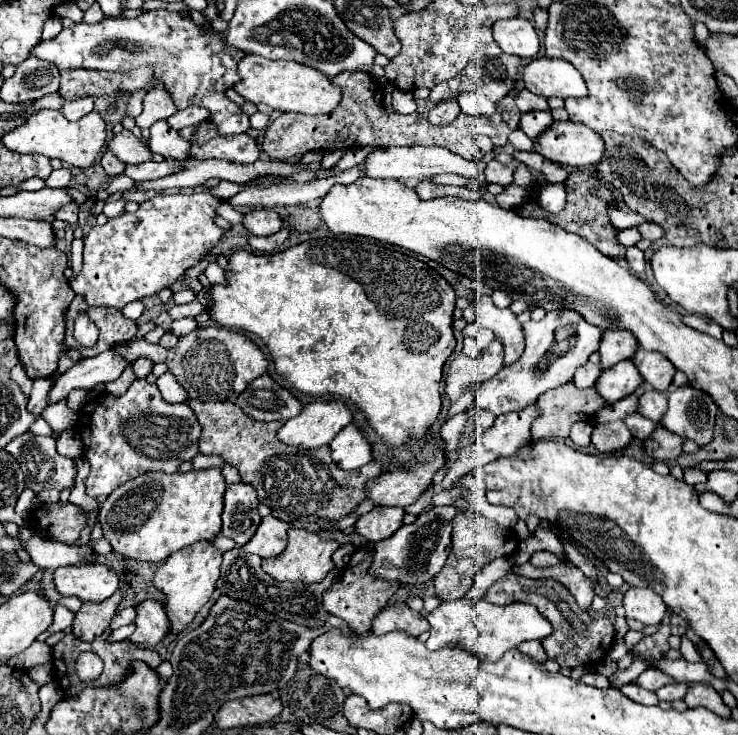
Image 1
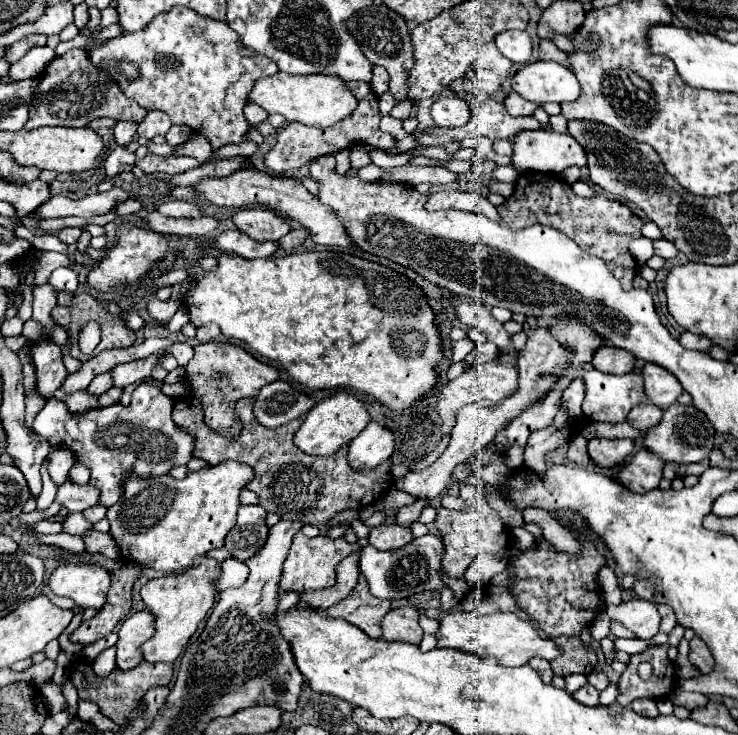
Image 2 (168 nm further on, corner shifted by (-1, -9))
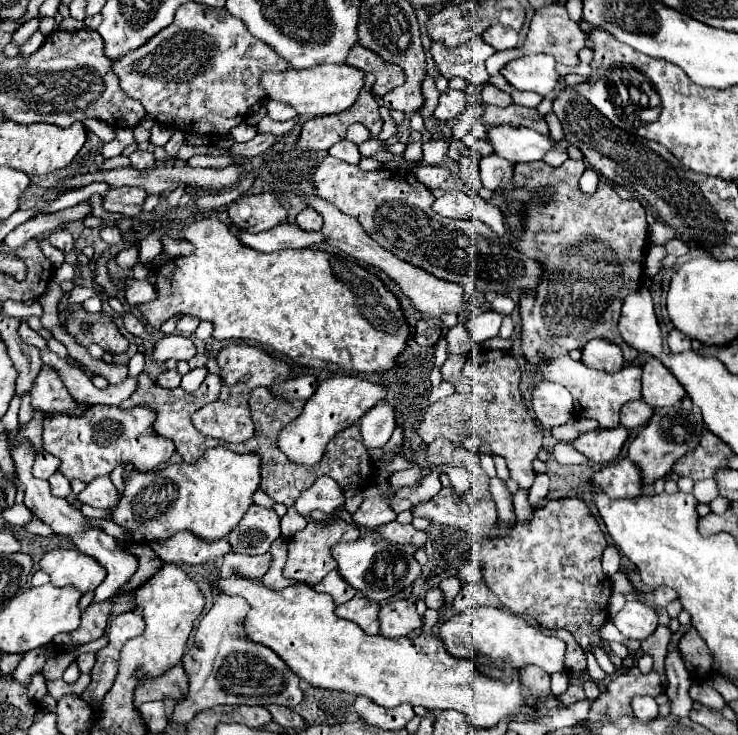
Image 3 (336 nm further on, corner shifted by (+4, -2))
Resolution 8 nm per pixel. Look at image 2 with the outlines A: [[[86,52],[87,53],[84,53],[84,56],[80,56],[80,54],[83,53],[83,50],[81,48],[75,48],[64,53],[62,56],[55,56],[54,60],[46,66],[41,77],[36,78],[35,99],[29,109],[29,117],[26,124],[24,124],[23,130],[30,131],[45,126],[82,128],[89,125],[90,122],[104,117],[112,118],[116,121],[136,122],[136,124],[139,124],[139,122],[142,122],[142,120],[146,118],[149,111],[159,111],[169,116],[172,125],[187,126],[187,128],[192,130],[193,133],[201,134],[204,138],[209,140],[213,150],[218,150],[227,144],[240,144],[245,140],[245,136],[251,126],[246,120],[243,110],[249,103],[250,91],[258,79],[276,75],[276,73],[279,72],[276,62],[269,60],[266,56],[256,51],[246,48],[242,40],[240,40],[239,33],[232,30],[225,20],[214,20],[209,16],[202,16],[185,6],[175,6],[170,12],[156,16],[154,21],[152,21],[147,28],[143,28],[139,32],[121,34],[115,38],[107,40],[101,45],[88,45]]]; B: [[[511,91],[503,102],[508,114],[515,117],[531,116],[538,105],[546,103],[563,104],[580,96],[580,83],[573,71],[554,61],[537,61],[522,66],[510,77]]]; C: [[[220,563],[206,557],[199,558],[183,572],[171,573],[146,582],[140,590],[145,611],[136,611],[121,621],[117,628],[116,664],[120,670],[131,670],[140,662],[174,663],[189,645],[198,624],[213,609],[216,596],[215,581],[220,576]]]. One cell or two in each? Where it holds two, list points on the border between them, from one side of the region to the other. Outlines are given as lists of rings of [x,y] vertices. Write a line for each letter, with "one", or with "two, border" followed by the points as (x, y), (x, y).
A: two, border (87, 53), (90, 62), (97, 69), (100, 69), (112, 78), (128, 97), (149, 110)
B: two, border (511, 91), (516, 91), (525, 99), (539, 104)
C: two, border (146, 610), (153, 617), (154, 630), (153, 634), (139, 648), (143, 660)

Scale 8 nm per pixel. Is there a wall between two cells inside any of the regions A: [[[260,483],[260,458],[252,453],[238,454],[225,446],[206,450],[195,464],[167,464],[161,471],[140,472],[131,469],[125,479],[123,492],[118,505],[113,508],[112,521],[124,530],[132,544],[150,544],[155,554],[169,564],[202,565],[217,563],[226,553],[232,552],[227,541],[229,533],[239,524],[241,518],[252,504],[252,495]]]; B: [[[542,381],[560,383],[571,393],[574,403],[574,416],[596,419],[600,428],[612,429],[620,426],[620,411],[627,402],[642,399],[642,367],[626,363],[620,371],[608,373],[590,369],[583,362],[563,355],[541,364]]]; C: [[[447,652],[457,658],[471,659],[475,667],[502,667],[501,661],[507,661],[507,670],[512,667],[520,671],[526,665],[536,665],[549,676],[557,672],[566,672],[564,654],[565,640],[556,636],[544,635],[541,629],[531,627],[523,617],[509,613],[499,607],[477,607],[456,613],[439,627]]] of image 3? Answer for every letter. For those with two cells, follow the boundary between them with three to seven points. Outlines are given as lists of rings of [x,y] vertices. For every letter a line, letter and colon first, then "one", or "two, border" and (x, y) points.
A: two, border (225, 538), (205, 541), (192, 532), (179, 531), (169, 539), (149, 543)
B: one
C: one

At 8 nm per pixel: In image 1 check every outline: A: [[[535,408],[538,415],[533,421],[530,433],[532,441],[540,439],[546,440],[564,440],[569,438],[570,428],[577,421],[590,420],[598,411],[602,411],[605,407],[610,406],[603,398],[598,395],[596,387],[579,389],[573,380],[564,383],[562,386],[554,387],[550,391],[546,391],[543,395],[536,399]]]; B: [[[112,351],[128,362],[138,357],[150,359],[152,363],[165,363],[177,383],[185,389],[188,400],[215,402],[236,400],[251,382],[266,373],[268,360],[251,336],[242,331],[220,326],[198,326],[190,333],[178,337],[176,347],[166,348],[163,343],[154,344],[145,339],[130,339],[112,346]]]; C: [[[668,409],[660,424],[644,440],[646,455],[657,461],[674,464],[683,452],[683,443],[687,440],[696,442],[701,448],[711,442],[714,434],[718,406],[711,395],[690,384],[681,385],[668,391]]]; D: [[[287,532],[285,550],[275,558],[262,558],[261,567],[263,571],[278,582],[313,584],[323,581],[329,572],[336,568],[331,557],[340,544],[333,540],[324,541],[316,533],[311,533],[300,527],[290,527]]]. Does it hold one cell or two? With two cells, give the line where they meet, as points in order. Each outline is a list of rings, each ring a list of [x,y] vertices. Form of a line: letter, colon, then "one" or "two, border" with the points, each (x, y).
A: one
B: one
C: two, border (659, 425), (665, 426), (673, 433), (685, 439)
D: one

